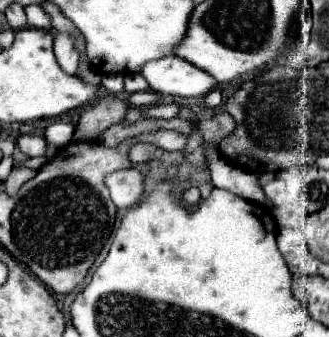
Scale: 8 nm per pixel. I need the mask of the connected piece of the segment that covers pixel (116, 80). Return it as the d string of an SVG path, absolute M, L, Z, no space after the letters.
M122 73L102 75L102 85L112 93L120 93L120 91L124 91L124 75Z

